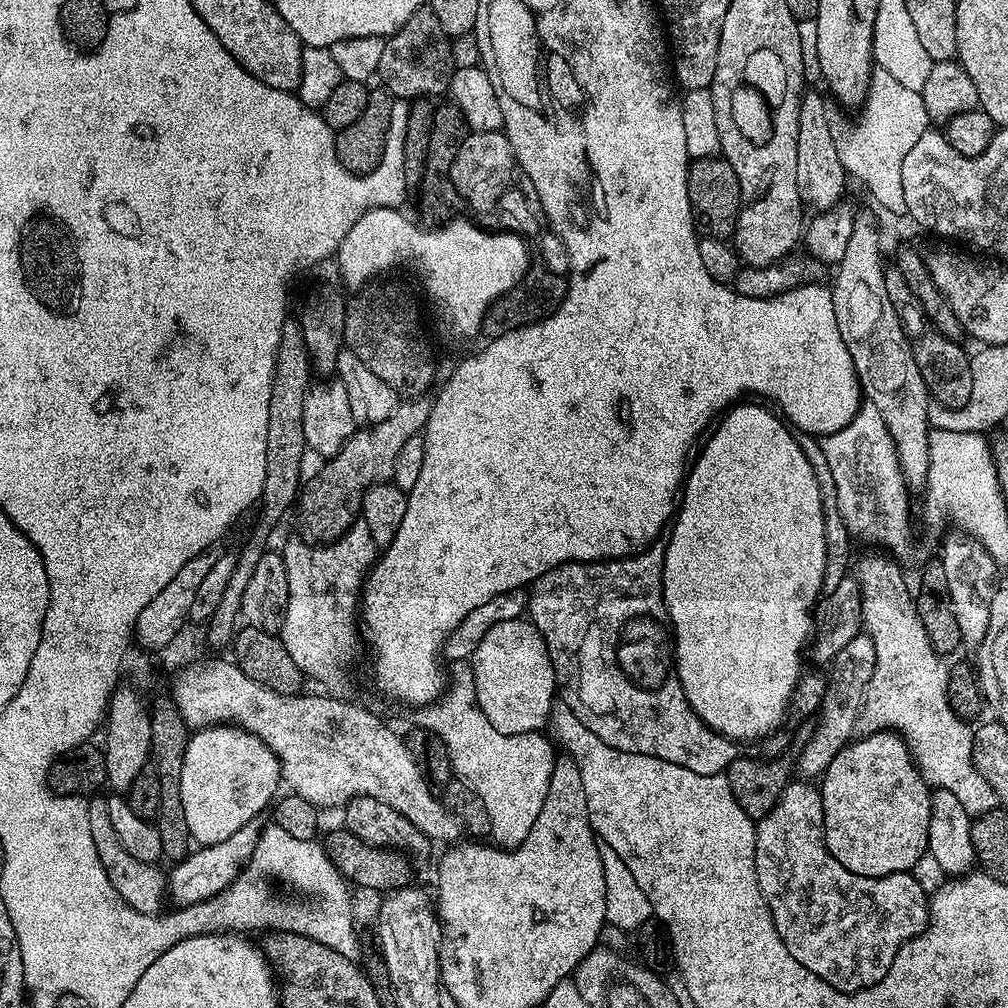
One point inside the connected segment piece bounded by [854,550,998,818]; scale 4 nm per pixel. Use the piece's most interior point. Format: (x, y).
(908, 693)

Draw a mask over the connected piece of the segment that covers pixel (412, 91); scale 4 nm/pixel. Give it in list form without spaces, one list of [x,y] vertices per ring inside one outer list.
[[[430,6],[420,8],[396,33],[384,40],[378,80],[396,98],[437,98],[449,91],[454,65],[452,40]]]

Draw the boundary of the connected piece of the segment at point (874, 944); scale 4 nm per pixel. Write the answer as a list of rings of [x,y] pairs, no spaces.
[[[789,782],[782,790],[774,810],[756,826],[756,873],[758,886],[766,898],[766,906],[774,918],[778,938],[786,942],[786,950],[818,978],[839,992],[861,992],[886,978],[890,962],[900,947],[922,934],[928,925],[929,893],[915,880],[912,872],[889,876],[863,876],[842,866],[824,844],[824,815],[819,787],[812,782]]]

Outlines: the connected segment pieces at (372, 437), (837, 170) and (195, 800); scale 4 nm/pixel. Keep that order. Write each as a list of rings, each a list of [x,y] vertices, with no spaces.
[[[416,394],[411,398],[404,398],[399,401],[394,410],[394,414],[390,414],[390,418],[386,418],[386,422],[378,422],[377,424],[369,424],[367,426],[361,427],[354,435],[352,435],[346,443],[342,446],[342,450],[338,452],[336,456],[325,459],[324,464],[312,477],[305,479],[303,481],[302,487],[299,491],[298,497],[298,510],[300,508],[300,528],[305,532],[303,535],[307,537],[309,541],[312,542],[335,542],[338,537],[344,535],[353,524],[357,523],[358,517],[361,515],[364,506],[364,492],[371,484],[379,484],[381,482],[391,481],[392,475],[394,474],[394,462],[398,458],[398,450],[402,450],[402,442],[410,442],[412,436],[419,436],[424,431],[424,427],[428,424],[428,419],[430,418],[430,410],[432,409],[432,400],[429,399],[427,395]]]
[[[808,90],[800,97],[798,110],[798,166],[796,189],[801,201],[812,210],[827,210],[845,199],[844,180],[846,173],[840,161],[840,149],[836,143],[834,128],[828,125],[828,108],[816,90]]]
[[[227,724],[193,731],[189,735],[186,758],[182,762],[182,810],[186,810],[189,837],[200,846],[220,843],[230,838],[240,826],[245,826],[251,819],[259,817],[263,808],[267,809],[273,803],[277,795],[276,787],[281,787],[281,784],[279,760],[268,745],[262,743],[254,734]]]

